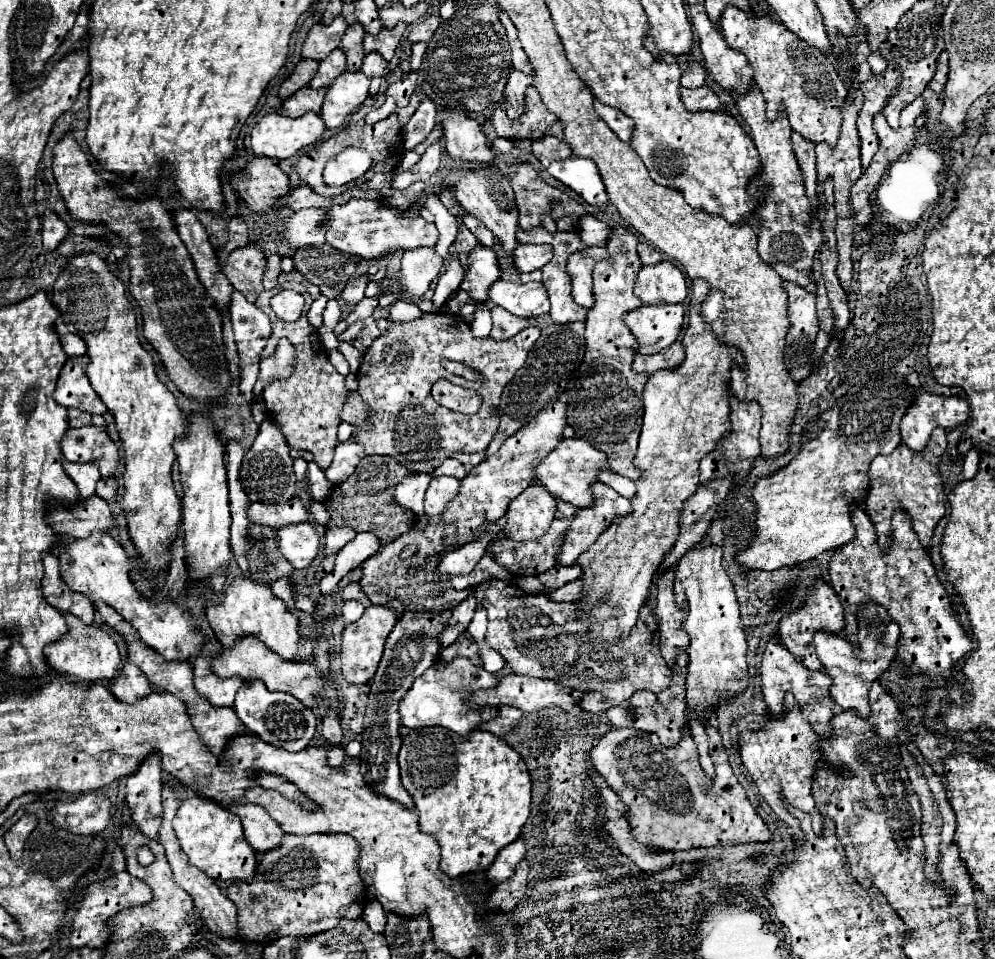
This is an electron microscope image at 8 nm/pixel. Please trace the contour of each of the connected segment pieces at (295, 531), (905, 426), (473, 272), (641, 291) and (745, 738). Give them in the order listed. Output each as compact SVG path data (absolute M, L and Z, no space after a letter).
M309 522L279 528L277 542L279 542L279 550L293 564L295 570L307 568L321 550L321 538L315 526Z
M919 392L915 404L901 420L903 444L909 446L913 452L921 452L927 446L933 428L939 426L949 432L965 424L967 418L969 418L967 400L955 396L945 398Z
M485 246L475 248L469 254L469 264L461 290L465 290L475 302L487 302L487 292L493 282L501 278L497 254Z
M661 262L655 266L643 266L637 274L635 290L633 290L643 304L657 304L657 302L683 302L687 296L687 282L683 272L671 264Z
M787 694L785 696L785 716L783 718L775 718L769 716L769 720L765 722L765 730L761 732L743 732L741 734L741 762L747 768L749 776L753 778L753 782L757 784L761 796L765 798L765 802L775 810L775 814L789 826L791 836L797 842L805 842L805 834L797 822L795 816L791 816L787 812L787 808L783 806L783 798L797 810L805 812L805 814L819 814L813 796L811 796L811 786L813 786L813 766L817 766L817 760L821 758L821 750L813 750L813 744L817 742L817 734L811 728L809 722L805 722L805 718L801 716L799 706L795 704L793 696Z

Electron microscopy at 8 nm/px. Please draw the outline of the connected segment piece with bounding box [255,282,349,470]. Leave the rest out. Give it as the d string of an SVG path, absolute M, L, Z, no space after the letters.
M285 282L283 288L299 290L305 296L305 308L303 314L297 322L283 322L277 314L273 314L269 300L281 290L281 286L273 290L265 290L259 294L255 306L263 310L269 320L271 320L271 338L267 340L267 346L261 352L261 358L267 358L275 352L275 346L279 344L281 338L287 338L295 346L295 368L287 380L273 380L269 386L263 390L263 400L267 406L269 416L283 428L283 434L287 438L287 444L295 450L305 450L315 456L315 462L321 470L327 470L333 462L333 450L337 446L337 426L341 424L341 408L347 402L349 390L345 386L345 376L341 376L333 364L329 362L325 354L325 346L317 336L317 330L309 324L307 312L311 308L311 296L305 290L303 284L299 282Z

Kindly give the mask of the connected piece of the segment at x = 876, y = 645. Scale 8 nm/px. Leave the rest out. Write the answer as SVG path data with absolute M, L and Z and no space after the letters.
M865 604L859 610L859 648L849 644L843 636L817 632L815 634L815 648L817 656L825 666L825 672L833 678L831 698L843 708L853 710L859 716L869 716L869 688L871 682L879 680L881 674L889 668L891 660L897 654L897 642L901 638L899 626L889 618L887 610L877 604Z

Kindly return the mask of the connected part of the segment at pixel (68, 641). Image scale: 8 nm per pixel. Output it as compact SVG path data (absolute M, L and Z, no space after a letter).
M65 614L65 622L69 628L67 634L63 634L59 640L45 646L45 650L43 650L45 662L57 672L73 674L87 682L109 682L121 664L119 648L117 648L115 640L111 636L107 636L107 632L103 632L103 630L83 624L73 614Z

